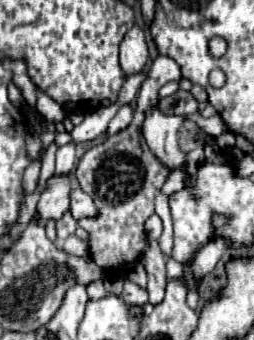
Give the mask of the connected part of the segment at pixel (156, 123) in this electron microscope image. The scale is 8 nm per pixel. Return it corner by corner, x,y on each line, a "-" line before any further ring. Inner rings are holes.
158,106
146,112
142,124
142,136
150,148
150,152
168,168
168,172
184,170
184,186
192,188
196,184
196,168
204,164
204,154
188,154
178,146
178,128
182,124
180,116
168,116
160,112

